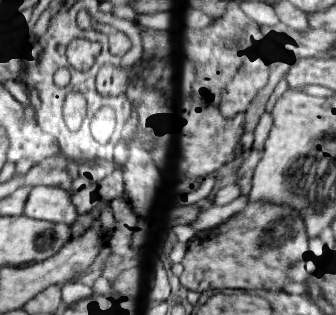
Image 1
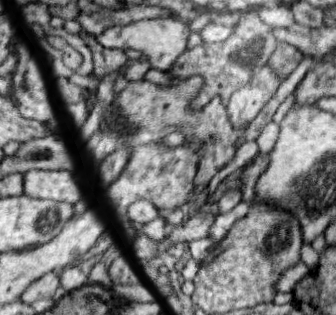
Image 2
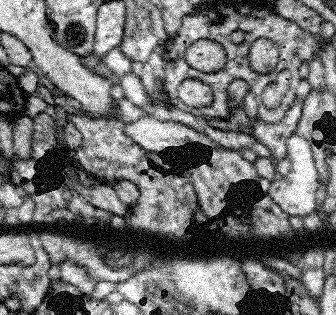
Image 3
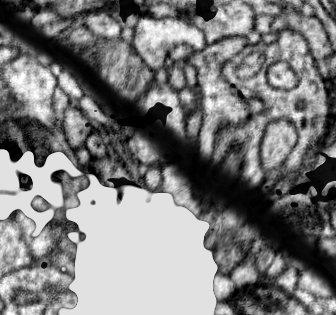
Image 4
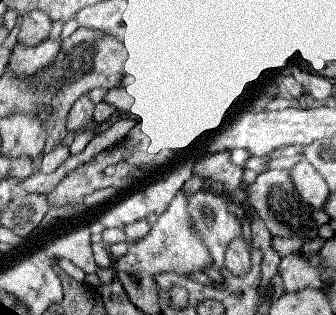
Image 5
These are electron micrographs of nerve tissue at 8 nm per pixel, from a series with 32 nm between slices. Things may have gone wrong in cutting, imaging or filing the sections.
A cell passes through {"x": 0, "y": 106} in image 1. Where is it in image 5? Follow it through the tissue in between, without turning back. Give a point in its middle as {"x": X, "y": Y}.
{"x": 297, "y": 272}

